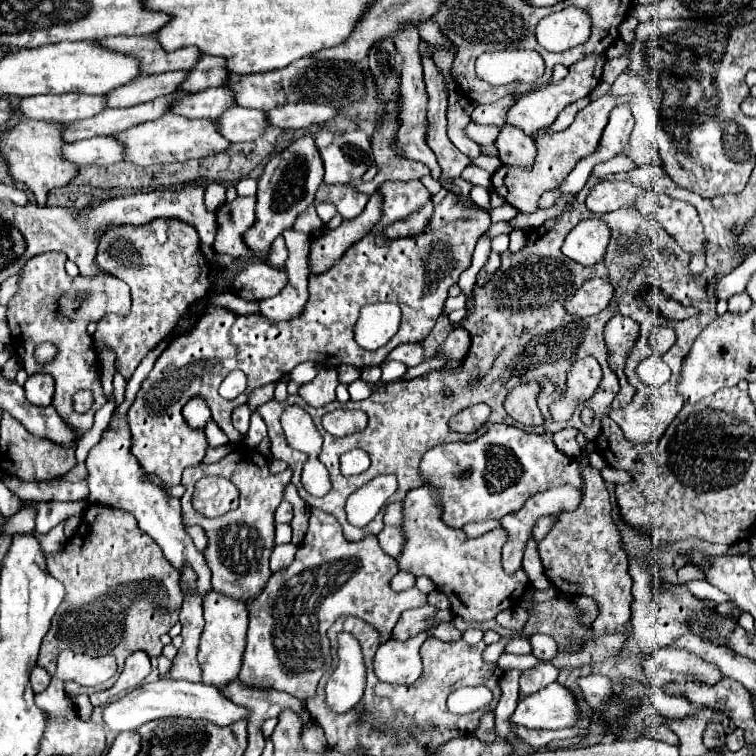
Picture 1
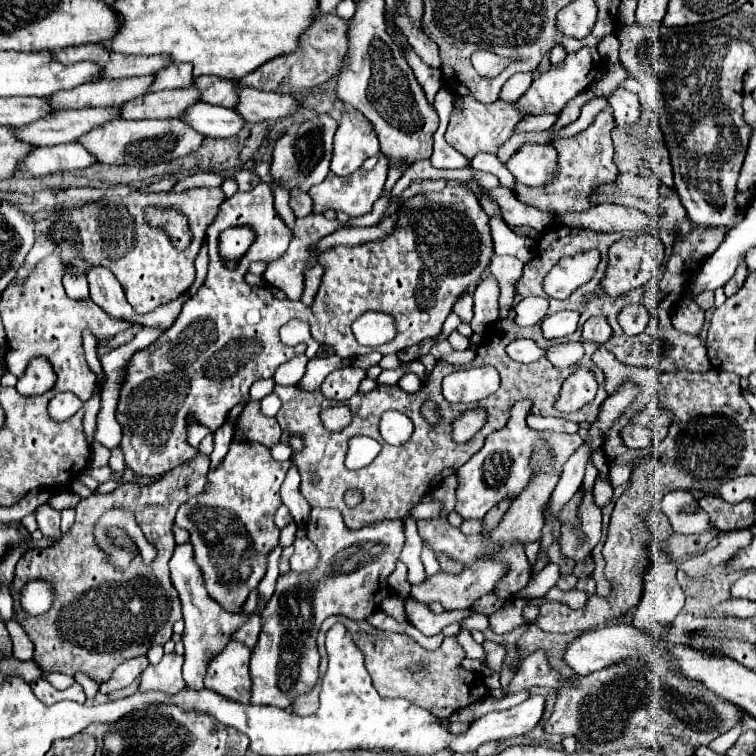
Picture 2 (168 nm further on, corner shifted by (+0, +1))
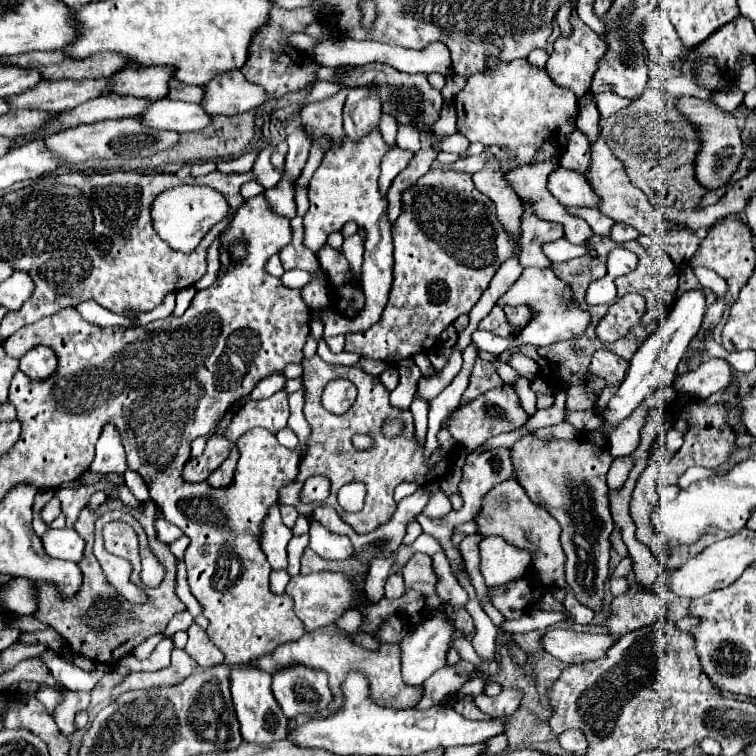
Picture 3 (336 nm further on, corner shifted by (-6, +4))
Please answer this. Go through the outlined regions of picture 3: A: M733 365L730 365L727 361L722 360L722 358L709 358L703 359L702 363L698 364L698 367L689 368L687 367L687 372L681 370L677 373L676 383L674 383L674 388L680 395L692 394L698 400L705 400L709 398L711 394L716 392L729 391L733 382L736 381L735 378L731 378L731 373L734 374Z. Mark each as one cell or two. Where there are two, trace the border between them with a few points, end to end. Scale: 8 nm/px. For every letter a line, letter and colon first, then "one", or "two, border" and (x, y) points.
A: one

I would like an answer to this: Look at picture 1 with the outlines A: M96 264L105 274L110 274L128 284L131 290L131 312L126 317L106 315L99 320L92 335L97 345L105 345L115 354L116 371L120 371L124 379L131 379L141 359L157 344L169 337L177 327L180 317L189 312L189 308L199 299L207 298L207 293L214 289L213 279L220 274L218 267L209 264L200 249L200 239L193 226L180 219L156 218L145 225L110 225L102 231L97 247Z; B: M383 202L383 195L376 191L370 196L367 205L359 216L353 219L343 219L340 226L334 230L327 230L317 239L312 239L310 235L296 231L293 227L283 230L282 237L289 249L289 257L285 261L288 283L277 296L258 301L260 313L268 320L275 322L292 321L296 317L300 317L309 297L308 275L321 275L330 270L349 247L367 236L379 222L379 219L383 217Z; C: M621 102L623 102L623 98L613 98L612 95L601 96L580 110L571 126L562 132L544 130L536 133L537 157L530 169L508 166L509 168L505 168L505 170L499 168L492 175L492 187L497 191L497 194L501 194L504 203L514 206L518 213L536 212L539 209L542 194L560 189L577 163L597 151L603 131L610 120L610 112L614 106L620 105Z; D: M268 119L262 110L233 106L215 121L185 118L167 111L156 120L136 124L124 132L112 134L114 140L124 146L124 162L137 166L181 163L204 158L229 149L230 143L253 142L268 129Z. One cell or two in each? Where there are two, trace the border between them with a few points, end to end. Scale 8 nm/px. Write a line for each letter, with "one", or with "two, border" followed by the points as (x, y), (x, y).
A: one
B: two, border (312, 239), (309, 242), (307, 255), (307, 270), (309, 274)
C: one
D: two, border (214, 121), (216, 128), (229, 143)

